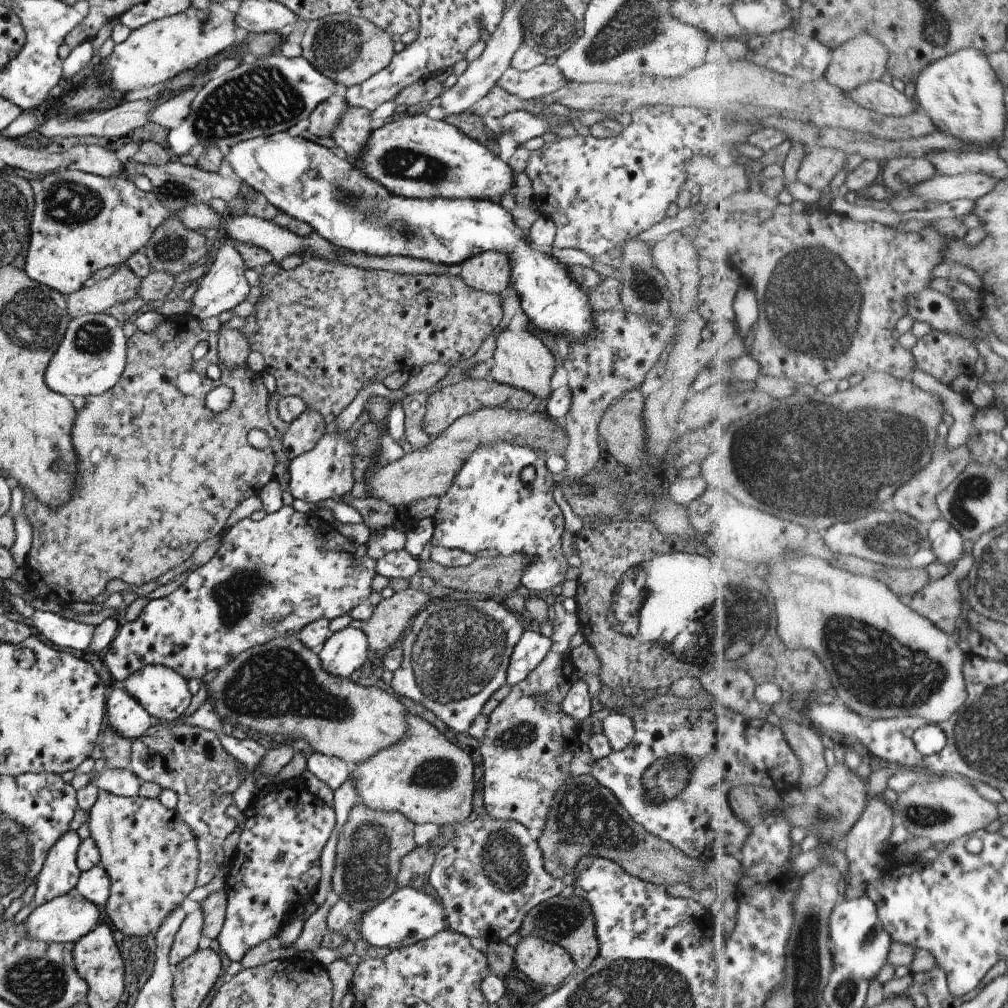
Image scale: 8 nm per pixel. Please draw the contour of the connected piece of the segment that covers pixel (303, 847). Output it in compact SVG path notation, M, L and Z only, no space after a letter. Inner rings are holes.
M272 784L269 787L260 789L256 798L254 799L253 807L248 808L244 811L246 815L244 829L238 840L237 852L230 860L226 868L226 878L225 878L225 891L227 892L227 909L225 910L225 921L220 930L220 934L217 938L219 942L219 948L226 953L226 956L232 961L239 962L242 957L250 948L264 942L264 940L276 936L280 932L284 924L290 922L292 919L292 912L296 910L298 906L311 901L311 892L315 891L318 883L320 882L321 877L321 868L320 868L320 857L321 852L323 851L324 846L328 842L330 835L332 834L333 828L336 824L336 813L333 807L330 804L325 804L323 801L318 802L314 796L288 796L280 794L280 784Z

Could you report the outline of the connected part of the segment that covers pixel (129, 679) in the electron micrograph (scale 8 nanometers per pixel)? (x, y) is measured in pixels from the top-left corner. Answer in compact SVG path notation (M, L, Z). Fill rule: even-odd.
M146 665L143 669L129 674L122 682L116 683L133 696L152 716L158 720L178 720L190 706L191 694L188 680L171 667Z

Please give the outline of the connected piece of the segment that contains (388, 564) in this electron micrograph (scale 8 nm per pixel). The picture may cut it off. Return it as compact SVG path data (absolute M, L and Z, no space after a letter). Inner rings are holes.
M406 549L387 552L376 561L376 572L389 579L409 580L419 573L419 559L414 558Z

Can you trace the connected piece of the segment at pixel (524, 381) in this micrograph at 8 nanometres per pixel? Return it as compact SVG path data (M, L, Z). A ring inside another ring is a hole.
M504 329L496 333L496 349L490 361L489 373L494 380L532 393L537 402L549 398L558 381L558 362L546 345L527 329L520 332Z

